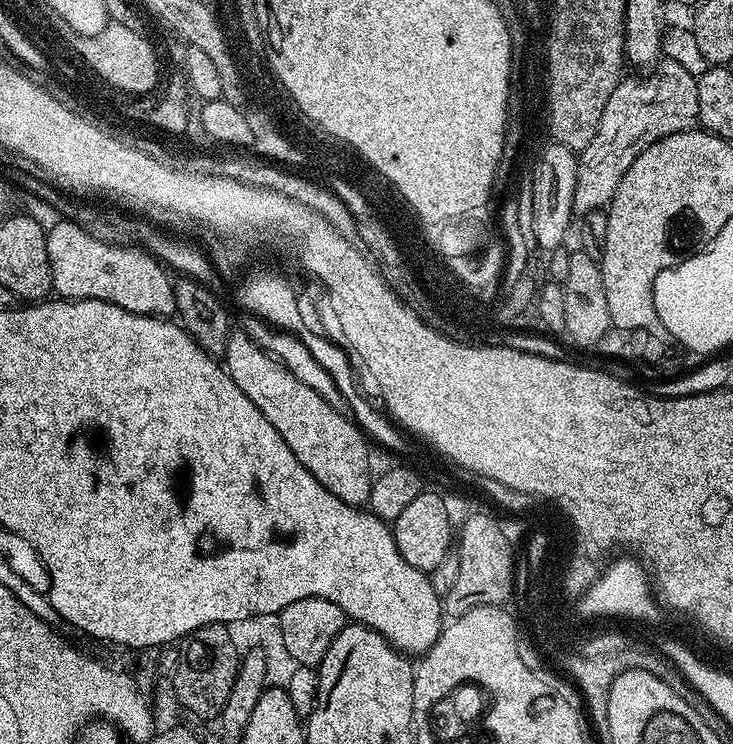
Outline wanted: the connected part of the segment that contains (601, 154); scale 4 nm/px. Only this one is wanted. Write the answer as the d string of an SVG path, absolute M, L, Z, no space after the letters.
M664 58L659 61L641 80L621 79L620 85L610 94L610 102L606 102L606 110L602 110L602 118L598 122L598 130L594 138L590 138L590 146L578 153L578 182L574 190L573 213L587 214L607 209L614 198L614 190L618 190L618 182L622 182L622 174L630 170L634 158L646 150L654 142L666 138L670 134L687 132L698 124L698 90L696 77L691 76L678 62Z

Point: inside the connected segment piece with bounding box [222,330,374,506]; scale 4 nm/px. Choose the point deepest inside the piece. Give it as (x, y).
(333, 449)

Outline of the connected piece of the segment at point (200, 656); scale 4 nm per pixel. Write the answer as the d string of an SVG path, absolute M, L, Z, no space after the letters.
M207 624L187 637L183 644L184 652L182 648L175 673L171 677L172 688L186 711L201 716L204 722L215 721L234 688L242 653L230 642L225 625L222 624Z

